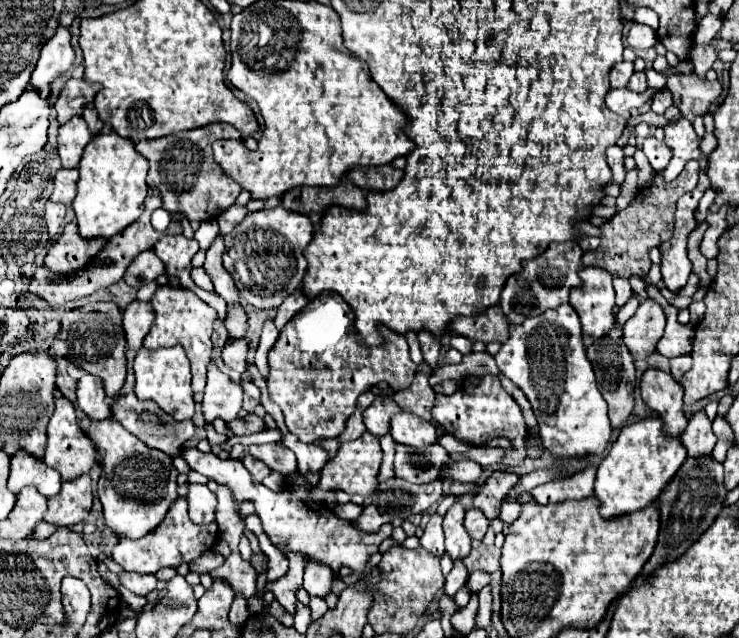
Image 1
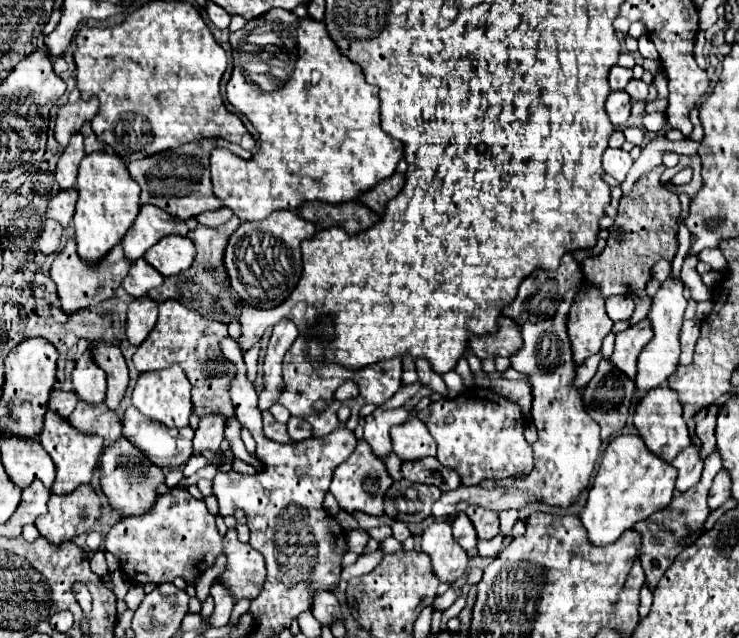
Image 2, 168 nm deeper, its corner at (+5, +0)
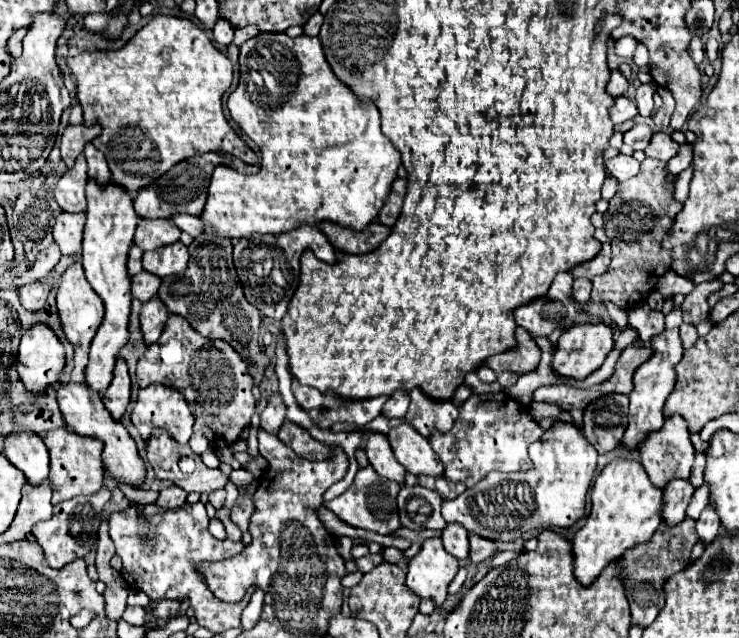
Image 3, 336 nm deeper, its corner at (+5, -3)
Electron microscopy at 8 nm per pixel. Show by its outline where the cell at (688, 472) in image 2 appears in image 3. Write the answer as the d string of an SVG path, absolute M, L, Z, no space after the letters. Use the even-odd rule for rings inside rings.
M672 479L664 489L664 511L662 519L668 525L676 525L686 517L686 507L690 503L690 497L694 495L694 485L690 481Z

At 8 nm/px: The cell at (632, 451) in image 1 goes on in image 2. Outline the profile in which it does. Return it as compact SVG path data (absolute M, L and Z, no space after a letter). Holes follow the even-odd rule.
M620 434L604 450L600 468L594 476L588 502L580 516L588 540L594 546L614 544L626 530L634 528L636 522L650 518L654 512L664 510L672 500L676 484L676 470L672 464L648 454L640 436Z

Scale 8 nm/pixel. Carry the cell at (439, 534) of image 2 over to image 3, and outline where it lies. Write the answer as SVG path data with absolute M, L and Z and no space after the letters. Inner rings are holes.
M430 537L410 559L406 585L422 599L434 597L436 607L440 607L448 595L450 581L458 573L458 567L458 559L444 551L442 539Z

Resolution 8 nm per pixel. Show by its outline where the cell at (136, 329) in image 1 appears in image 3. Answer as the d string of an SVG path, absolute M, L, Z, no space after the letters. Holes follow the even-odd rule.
M152 297L150 301L146 301L142 305L140 329L142 329L146 345L152 345L152 343L158 341L166 319L168 319L168 309L166 309L166 305L158 297Z

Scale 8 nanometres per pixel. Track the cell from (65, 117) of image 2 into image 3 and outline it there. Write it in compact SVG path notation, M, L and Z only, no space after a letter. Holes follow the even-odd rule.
M68 125L64 129L64 135L62 135L62 141L60 141L60 151L62 151L62 159L68 167L74 165L74 159L82 153L84 145L88 141L92 141L94 137L98 137L102 131L100 125L92 125L92 127L86 127L86 125Z

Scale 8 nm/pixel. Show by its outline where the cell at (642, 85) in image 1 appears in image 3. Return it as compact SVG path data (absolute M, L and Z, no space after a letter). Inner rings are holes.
M640 85L636 89L636 105L638 105L638 111L642 117L650 117L650 111L652 111L652 95L654 95L654 89L650 85Z

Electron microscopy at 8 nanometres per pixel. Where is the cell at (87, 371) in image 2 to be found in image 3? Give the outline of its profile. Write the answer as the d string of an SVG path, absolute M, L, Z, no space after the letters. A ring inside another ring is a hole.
M88 179L86 183L86 225L84 225L84 241L82 241L82 265L88 283L104 301L104 319L98 327L92 345L90 345L90 361L84 371L84 383L88 389L104 395L112 381L114 363L120 347L128 341L128 315L130 315L130 277L126 273L126 257L132 245L132 237L138 225L138 215L134 211L134 201L130 193L124 193L124 187L116 183L98 185Z

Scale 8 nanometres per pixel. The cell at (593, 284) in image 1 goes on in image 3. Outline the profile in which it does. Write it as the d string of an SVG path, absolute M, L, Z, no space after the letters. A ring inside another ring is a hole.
M580 323L566 329L558 339L558 351L552 359L554 371L564 377L584 379L596 371L610 353L614 331L604 323Z

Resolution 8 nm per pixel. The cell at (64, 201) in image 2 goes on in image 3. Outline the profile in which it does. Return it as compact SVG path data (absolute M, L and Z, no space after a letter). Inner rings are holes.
M60 213L54 225L54 241L58 243L62 255L74 255L82 249L82 229L84 213Z

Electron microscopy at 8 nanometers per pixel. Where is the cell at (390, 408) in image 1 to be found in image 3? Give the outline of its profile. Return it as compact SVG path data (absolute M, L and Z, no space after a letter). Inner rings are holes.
M372 433L366 441L366 455L370 465L374 467L374 471L386 479L404 483L404 473L406 469L396 461L388 439L384 433Z

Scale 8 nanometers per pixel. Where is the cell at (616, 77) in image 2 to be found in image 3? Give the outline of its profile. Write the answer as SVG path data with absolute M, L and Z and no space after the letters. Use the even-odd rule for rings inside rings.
M616 69L616 71L612 71L612 77L610 77L610 81L608 81L608 85L606 85L606 91L612 95L612 97L620 97L620 95L624 95L626 93L626 89L628 89L628 79Z

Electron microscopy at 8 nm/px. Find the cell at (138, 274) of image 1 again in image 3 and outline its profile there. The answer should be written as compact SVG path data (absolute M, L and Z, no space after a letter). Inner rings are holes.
M140 271L138 275L132 277L132 297L144 303L156 295L160 283L162 283L160 277L146 273L146 271Z

